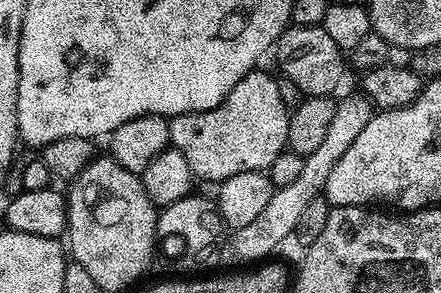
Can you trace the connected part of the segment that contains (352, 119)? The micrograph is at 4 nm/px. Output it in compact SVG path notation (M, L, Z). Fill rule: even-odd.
M362 94L348 96L344 101L340 100L337 103L334 118L331 119L330 126L327 127L326 138L323 139L322 146L318 147L314 153L304 157L304 165L298 173L298 179L295 182L290 182L290 186L275 189L270 202L266 202L262 214L258 214L258 218L254 218L254 222L250 222L249 225L235 229L233 236L236 237L232 240L232 248L242 259L252 260L251 262L267 261L271 257L268 255L287 236L289 239L295 233L302 214L306 211L306 206L309 206L310 202L323 193L326 182L330 178L330 170L334 170L338 158L342 158L342 154L346 154L346 150L350 150L354 138L358 138L358 134L362 134L366 122L370 122L373 114L372 104Z

